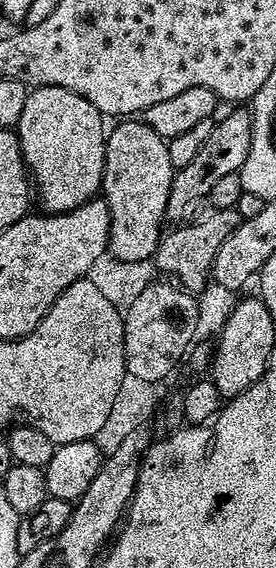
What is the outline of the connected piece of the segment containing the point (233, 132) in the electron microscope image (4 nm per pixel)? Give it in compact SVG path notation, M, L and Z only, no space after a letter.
M246 107L231 108L230 114L224 119L214 121L208 139L196 151L196 155L188 162L188 167L177 170L172 179L172 187L168 191L168 207L166 216L174 223L181 222L189 205L198 200L209 198L212 187L222 176L237 173L242 168L244 159L248 159L248 147L252 147L252 119L250 109Z

